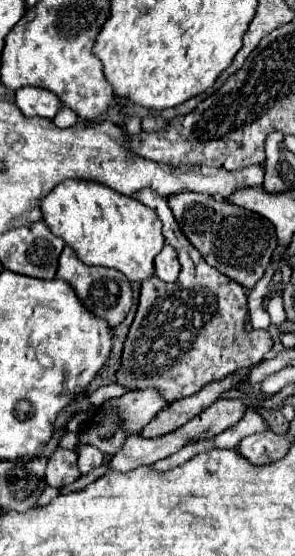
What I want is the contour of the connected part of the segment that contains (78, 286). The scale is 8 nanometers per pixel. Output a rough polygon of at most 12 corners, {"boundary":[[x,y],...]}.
{"boundary":[[73,248],[59,256],[57,278],[111,328],[131,304],[129,280],[113,268],[81,264]]}

